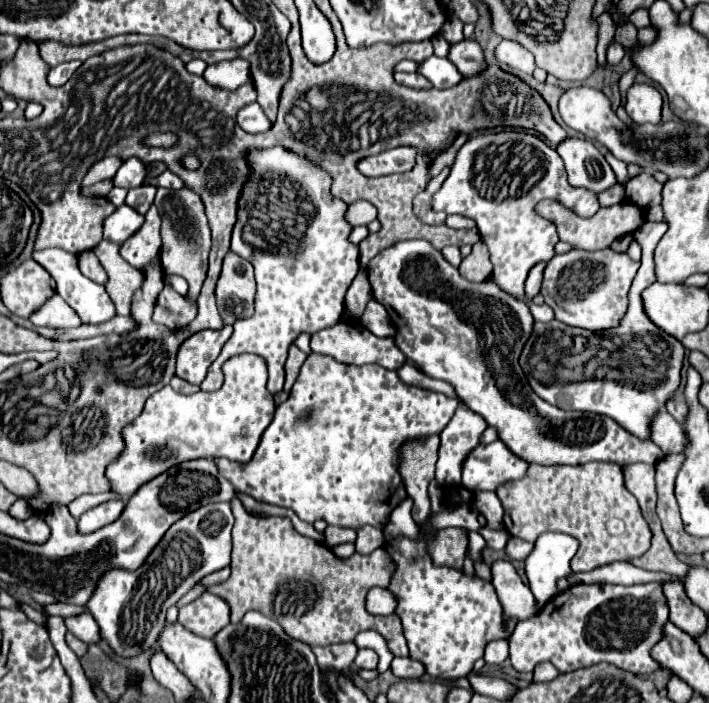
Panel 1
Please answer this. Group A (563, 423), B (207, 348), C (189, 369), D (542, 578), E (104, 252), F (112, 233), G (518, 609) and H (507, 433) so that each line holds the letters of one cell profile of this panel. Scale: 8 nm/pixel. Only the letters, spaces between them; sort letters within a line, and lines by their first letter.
A H
B C
D
E
F
G

